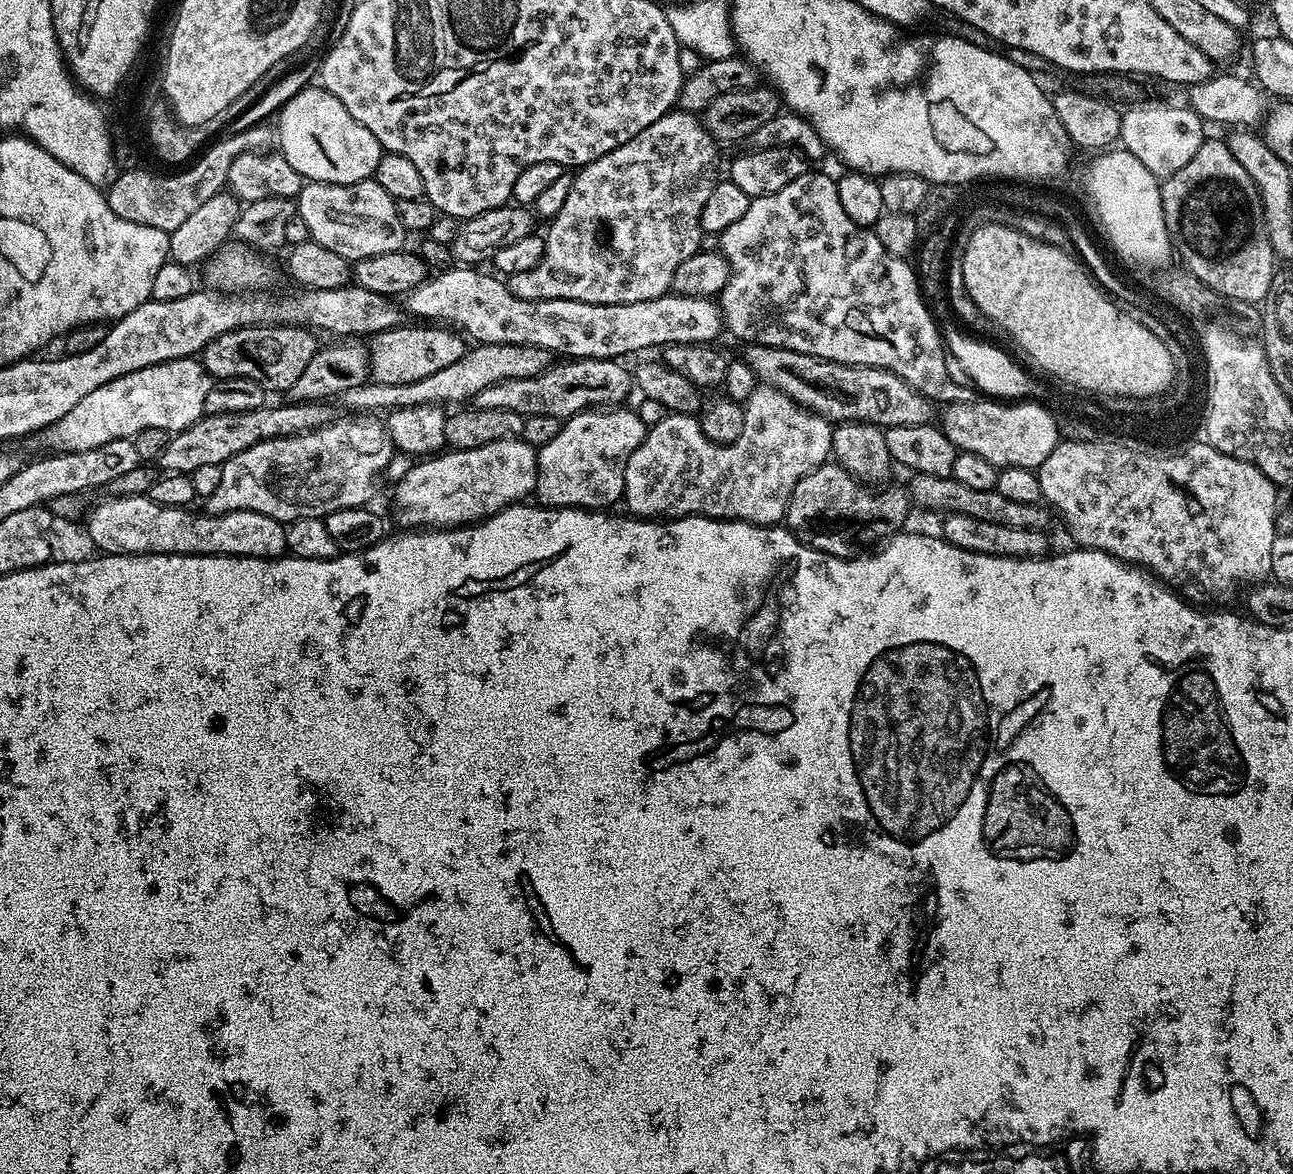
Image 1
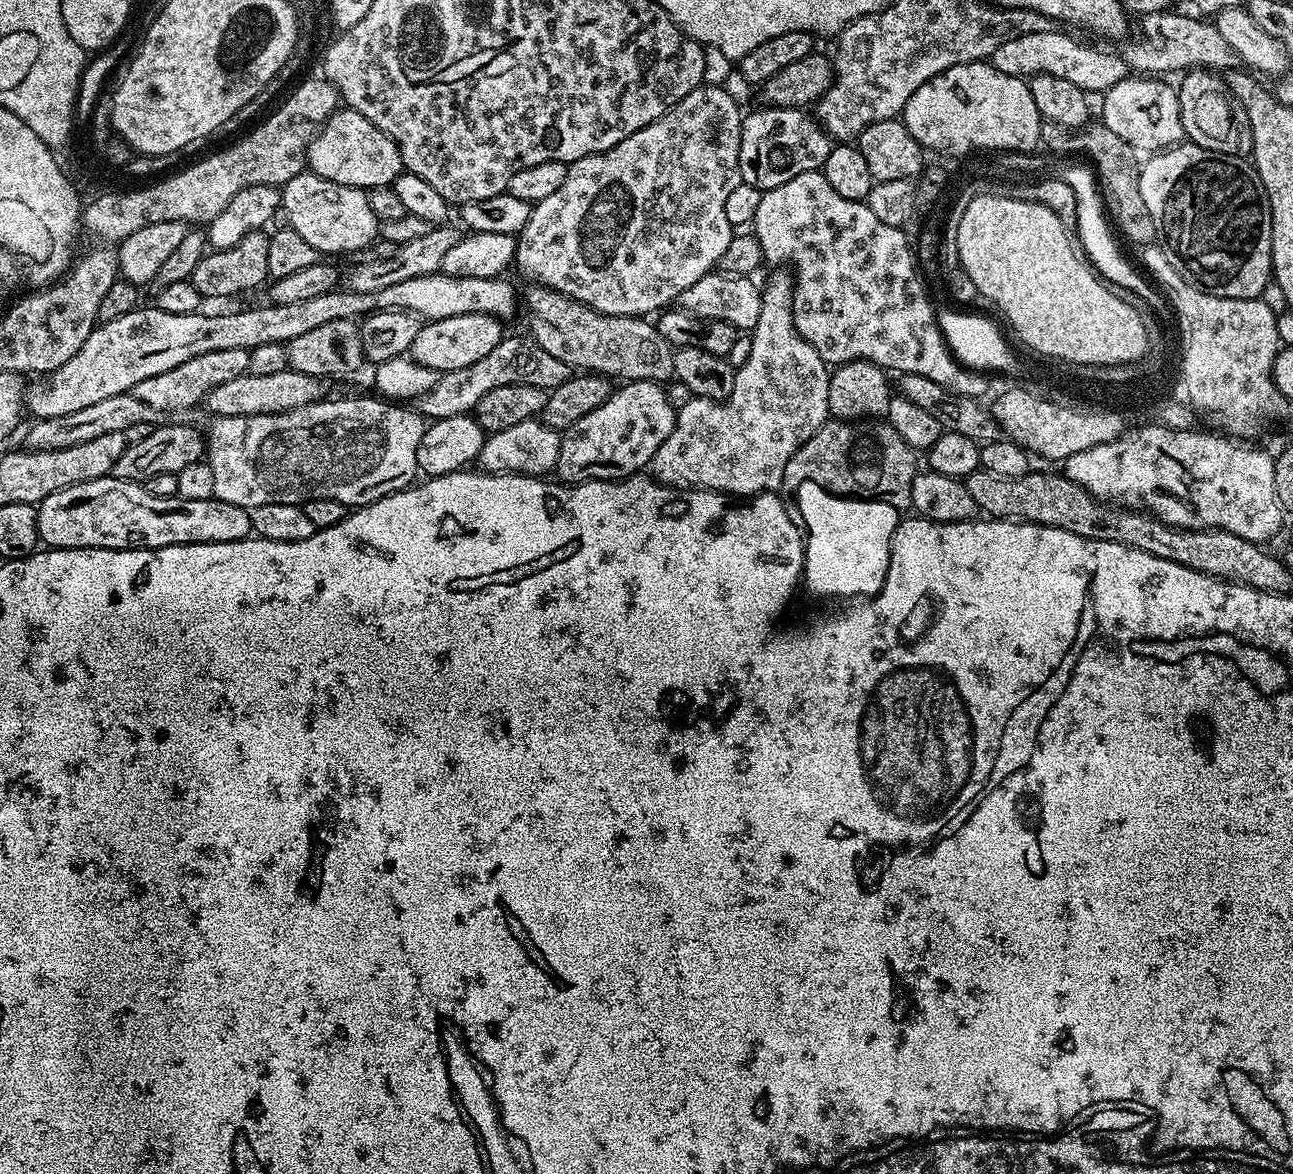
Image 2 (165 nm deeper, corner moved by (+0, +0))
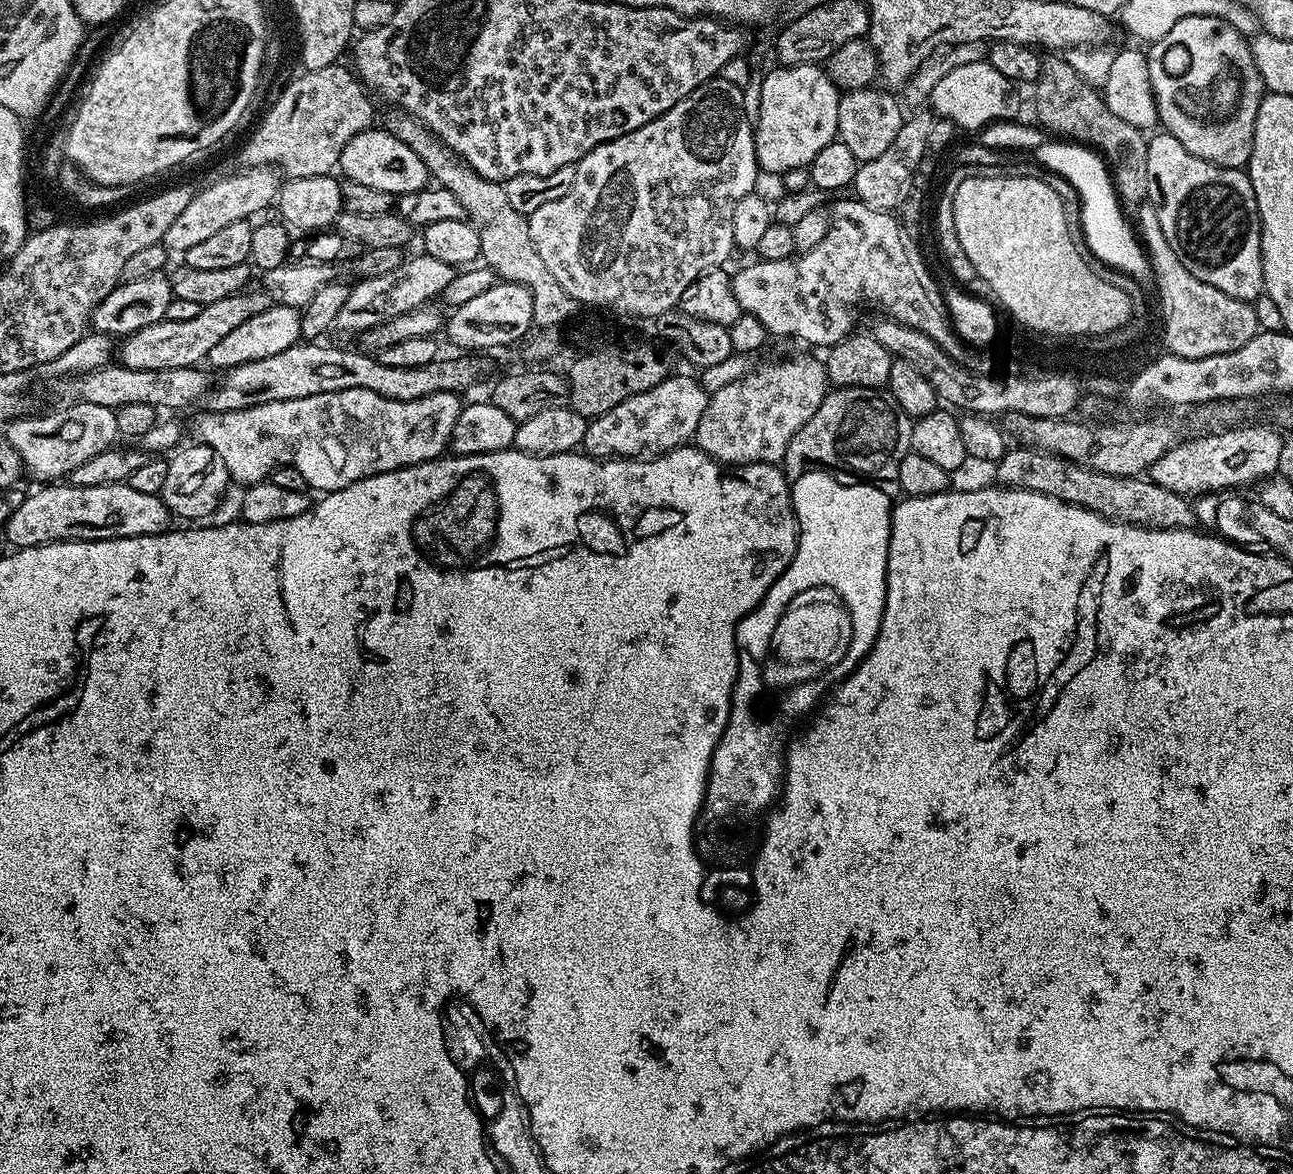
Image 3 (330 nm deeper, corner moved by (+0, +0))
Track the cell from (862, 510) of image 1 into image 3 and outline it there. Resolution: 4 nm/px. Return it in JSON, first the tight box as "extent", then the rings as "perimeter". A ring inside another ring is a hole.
{"extent":[782,387,913,482],"perimeter":[[[835,387],[825,395],[822,406],[814,410],[814,418],[810,418],[810,422],[806,422],[802,430],[794,434],[794,438],[790,438],[790,446],[782,461],[784,475],[795,478],[813,470],[831,470],[833,473],[843,474],[860,482],[884,482],[880,480],[896,482],[902,458],[906,458],[912,451],[913,423],[913,417],[904,413],[902,406],[898,406],[898,402],[887,390]]]}

